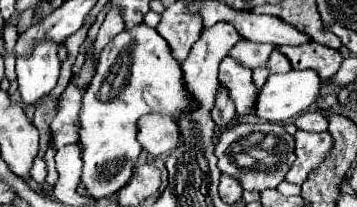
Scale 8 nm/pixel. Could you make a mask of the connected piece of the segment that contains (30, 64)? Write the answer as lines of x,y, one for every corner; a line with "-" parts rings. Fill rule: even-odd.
40,42
36,44
36,50
32,50
28,58
16,60
18,92
26,106
38,104
56,86
58,72
60,72
56,50
58,50
58,44

